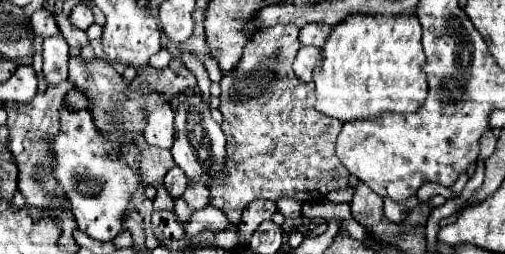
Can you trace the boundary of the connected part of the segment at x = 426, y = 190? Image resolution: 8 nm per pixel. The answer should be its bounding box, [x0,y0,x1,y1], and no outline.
[417,183,453,201]

